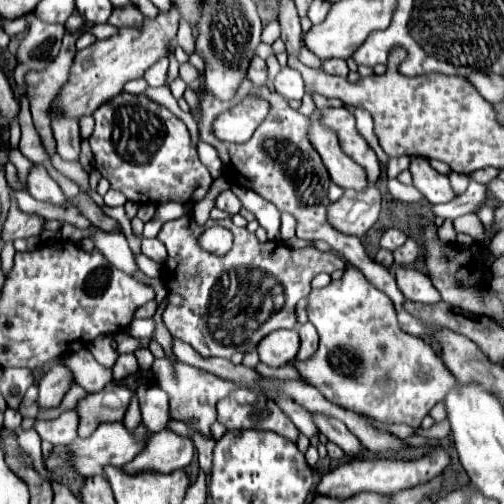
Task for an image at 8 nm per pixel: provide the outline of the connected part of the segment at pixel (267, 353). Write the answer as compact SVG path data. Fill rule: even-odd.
M275 330L267 334L259 346L259 358L267 366L281 366L295 360L299 350L299 334L297 330Z

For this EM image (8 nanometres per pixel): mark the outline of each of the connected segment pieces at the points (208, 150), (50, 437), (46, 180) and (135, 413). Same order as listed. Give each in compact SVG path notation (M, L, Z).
M199 139L197 151L199 159L209 170L212 178L215 180L220 177L223 173L222 162L216 149Z
M71 410L59 420L35 418L35 430L39 432L41 440L51 442L53 446L65 446L77 436L77 414Z
M33 166L29 170L27 190L35 200L41 200L41 202L53 202L53 204L67 202L59 184L47 174L47 170L43 166Z
M133 396L131 404L129 404L129 410L127 410L127 414L125 414L125 420L123 420L123 424L125 424L125 428L129 428L129 430L135 430L135 428L139 426L139 422L141 422L139 404L137 404L137 398Z

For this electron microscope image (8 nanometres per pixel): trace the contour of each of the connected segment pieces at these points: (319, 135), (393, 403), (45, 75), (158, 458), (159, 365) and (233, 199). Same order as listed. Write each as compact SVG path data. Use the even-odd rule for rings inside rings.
M313 112L309 116L311 124L307 130L307 140L311 140L311 146L315 152L319 152L331 180L341 186L341 188L351 188L351 190L363 190L367 188L367 176L365 170L359 168L349 156L345 156L339 148L335 132L331 128L323 128L321 124L321 112Z
M349 266L343 278L333 280L325 288L313 290L309 294L307 316L319 332L319 350L313 358L299 362L295 368L333 404L379 422L409 424L419 428L429 410L455 386L455 376L445 368L435 350L425 340L415 338L399 328L391 298L383 296L383 292L371 286L357 268Z
M65 36L63 46L59 56L41 72L29 72L25 76L27 86L29 86L29 102L31 102L31 114L33 114L33 124L43 140L43 146L49 154L55 152L55 140L51 132L51 120L49 120L49 110L55 94L59 92L61 84L67 82L69 68L73 64L73 58L77 54L75 48L77 36Z
M169 428L155 432L147 438L145 448L125 466L125 472L135 474L143 470L173 472L187 468L195 456L195 444L191 436L179 436Z
M167 356L155 358L155 362L151 366L151 372L153 372L151 382L157 384L159 388L163 388L163 392L167 392L167 396L169 396L169 416L173 420L181 420L183 424L187 424L189 432L199 432L199 434L207 436L209 440L213 440L211 424L217 420L215 418L217 416L215 414L215 404L221 398L225 398L235 388L235 384L225 382L225 380L213 376L211 372L205 372L205 370L195 368L195 366L183 364L181 360L173 362Z
M223 190L223 192L219 192L219 196L215 200L215 208L225 210L229 214L237 214L241 210L241 202L231 190Z

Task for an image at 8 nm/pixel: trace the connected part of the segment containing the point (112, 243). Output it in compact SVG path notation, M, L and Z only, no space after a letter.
M97 230L89 236L89 240L93 240L95 250L99 250L121 272L127 272L129 276L135 276L135 272L139 272L135 264L135 256L129 250L129 244L123 234L107 234Z

